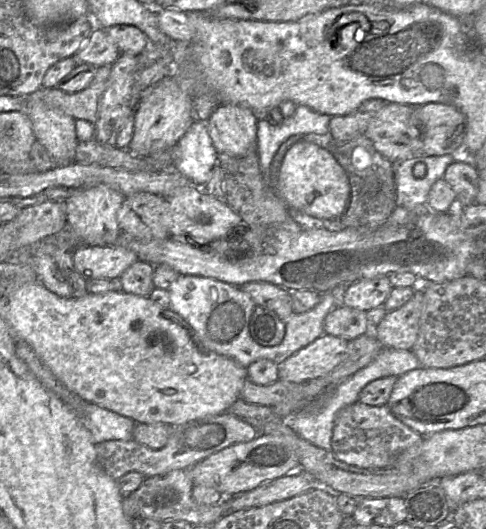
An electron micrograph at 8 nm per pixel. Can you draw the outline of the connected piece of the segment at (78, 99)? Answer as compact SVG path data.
M99 66L92 82L85 89L66 93L58 87L41 87L24 99L40 101L76 119L84 119L95 124L99 101L104 94L111 75L111 66Z

